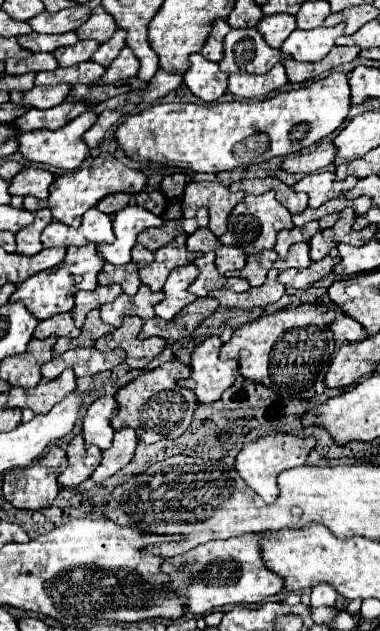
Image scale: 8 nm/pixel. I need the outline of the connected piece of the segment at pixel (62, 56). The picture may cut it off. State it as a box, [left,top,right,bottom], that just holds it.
[52,41,100,67]

